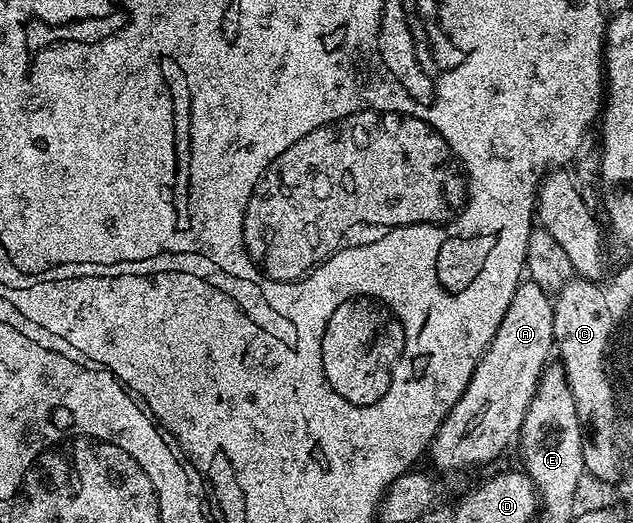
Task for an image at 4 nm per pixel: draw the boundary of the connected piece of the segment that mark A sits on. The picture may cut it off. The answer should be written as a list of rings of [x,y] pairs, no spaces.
[[[530,280],[522,281],[521,285],[516,288],[515,297],[512,298],[506,314],[500,320],[495,338],[485,349],[483,358],[477,361],[467,390],[445,416],[439,430],[436,431],[435,438],[432,439],[427,458],[437,469],[443,472],[455,472],[471,466],[487,464],[512,441],[513,443],[516,441],[520,435],[523,418],[526,417],[527,406],[534,397],[541,374],[550,359],[555,344],[553,336],[554,310],[550,295],[537,283]]]

